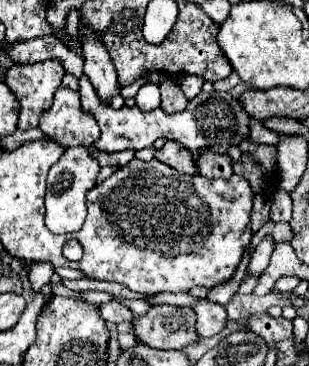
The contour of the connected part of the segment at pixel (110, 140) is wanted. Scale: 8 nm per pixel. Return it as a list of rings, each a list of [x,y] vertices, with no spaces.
[[[86,76],[80,78],[78,92],[82,96],[84,110],[88,110],[96,118],[102,132],[100,138],[94,142],[94,146],[104,152],[120,152],[126,148],[142,150],[152,146],[154,140],[166,138],[166,140],[180,142],[190,152],[212,150],[218,154],[226,154],[230,146],[240,146],[240,142],[248,138],[248,132],[250,132],[248,124],[250,120],[254,120],[238,98],[232,98],[228,92],[218,92],[218,90],[200,92],[196,98],[188,102],[188,108],[184,112],[174,112],[174,114],[166,114],[162,108],[144,112],[138,106],[132,106],[132,108],[124,106],[120,110],[114,110],[110,106],[100,106],[100,100],[96,98],[96,92]]]

